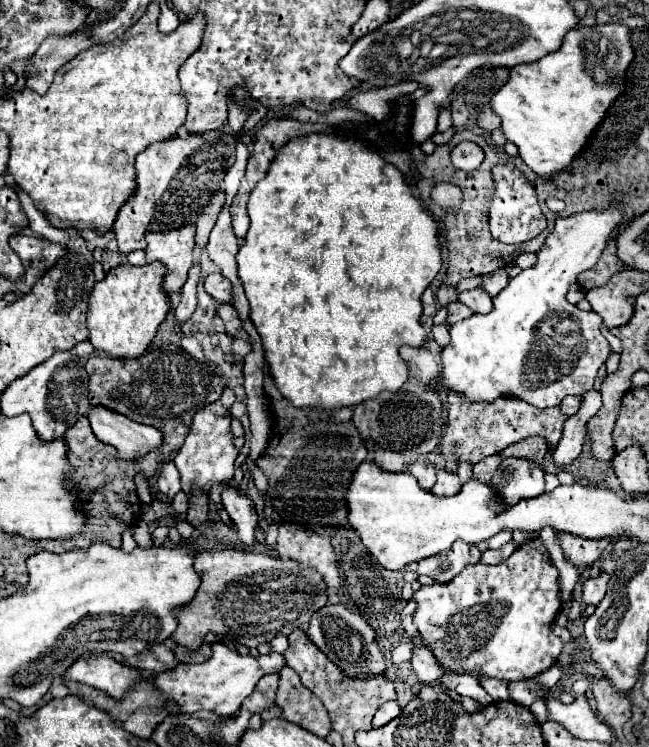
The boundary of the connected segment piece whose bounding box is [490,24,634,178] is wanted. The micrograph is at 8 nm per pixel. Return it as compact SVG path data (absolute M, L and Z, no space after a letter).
M602 24L600 26L580 26L570 30L560 48L532 64L520 64L510 68L506 84L502 84L490 98L490 108L502 120L502 132L508 142L518 146L518 154L526 166L530 166L538 176L550 178L558 170L566 170L570 162L580 154L588 142L594 128L604 118L612 100L618 98L624 86L624 72L632 62L630 28L624 24Z

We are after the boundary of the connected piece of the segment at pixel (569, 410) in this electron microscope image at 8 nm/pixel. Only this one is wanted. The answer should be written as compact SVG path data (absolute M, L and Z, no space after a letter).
M568 396L562 404L560 404L560 410L566 414L566 416L572 416L574 412L578 412L580 408L580 396Z

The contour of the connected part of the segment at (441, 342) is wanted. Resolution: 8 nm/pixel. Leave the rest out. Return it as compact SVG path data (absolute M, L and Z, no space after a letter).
M440 324L440 326L432 326L432 336L434 336L434 340L436 340L436 344L440 346L440 348L444 348L444 346L448 346L448 340L450 340L450 336L448 336L448 324Z

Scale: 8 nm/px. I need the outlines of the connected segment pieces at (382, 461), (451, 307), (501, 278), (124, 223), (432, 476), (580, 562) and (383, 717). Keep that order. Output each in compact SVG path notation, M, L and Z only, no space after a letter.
M376 448L374 464L376 464L378 468L384 468L386 472L404 472L404 460L402 460L402 456L396 454L396 452L386 452L386 450Z
M452 302L452 304L448 304L446 310L448 310L448 324L456 324L456 322L466 320L468 316L474 314L468 306L464 306L464 304L460 304L460 302Z
M498 268L496 272L492 272L492 274L488 274L488 276L482 276L482 282L480 282L480 286L482 286L490 296L496 296L506 284L508 284L508 272L506 272L506 268Z
M204 132L204 136L188 134L186 138L170 138L150 144L136 156L136 190L128 202L120 208L114 234L118 250L128 254L132 250L144 250L144 232L176 230L188 224L196 224L204 204L212 198L212 192L222 188L228 168L236 162L238 142L248 142L246 134L232 136L226 132Z
M418 460L418 462L414 462L414 464L408 468L408 472L410 472L412 476L416 476L420 488L424 488L424 490L430 490L432 484L436 482L436 468L434 468L434 464L430 464L430 462Z
M558 534L558 536L560 536L558 542L562 546L564 558L578 568L592 566L596 560L600 560L602 552L610 544L610 540L586 540L572 534Z
M386 702L386 704L382 704L382 706L376 710L372 724L374 724L374 728L380 728L380 726L392 722L398 714L400 714L398 704L396 704L396 702Z

